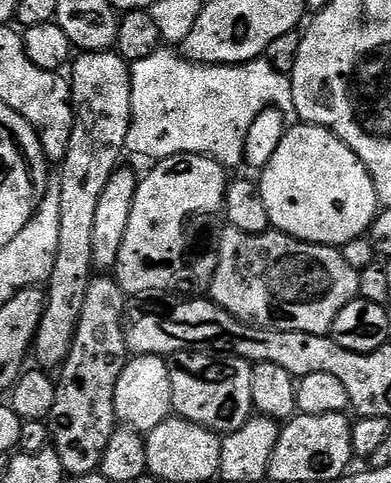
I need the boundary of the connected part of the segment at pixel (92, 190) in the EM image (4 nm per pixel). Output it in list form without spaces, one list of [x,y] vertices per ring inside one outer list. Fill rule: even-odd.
[[[116,51],[81,53],[84,54],[80,58],[77,56],[70,65],[72,114],[76,118],[72,124],[70,147],[58,167],[62,185],[58,251],[52,271],[46,277],[44,314],[34,342],[35,360],[49,371],[59,370],[74,343],[86,287],[94,276],[94,214],[98,195],[102,195],[102,187],[106,187],[110,175],[121,162],[120,156],[126,153],[128,132],[132,129],[132,71],[129,62]]]

